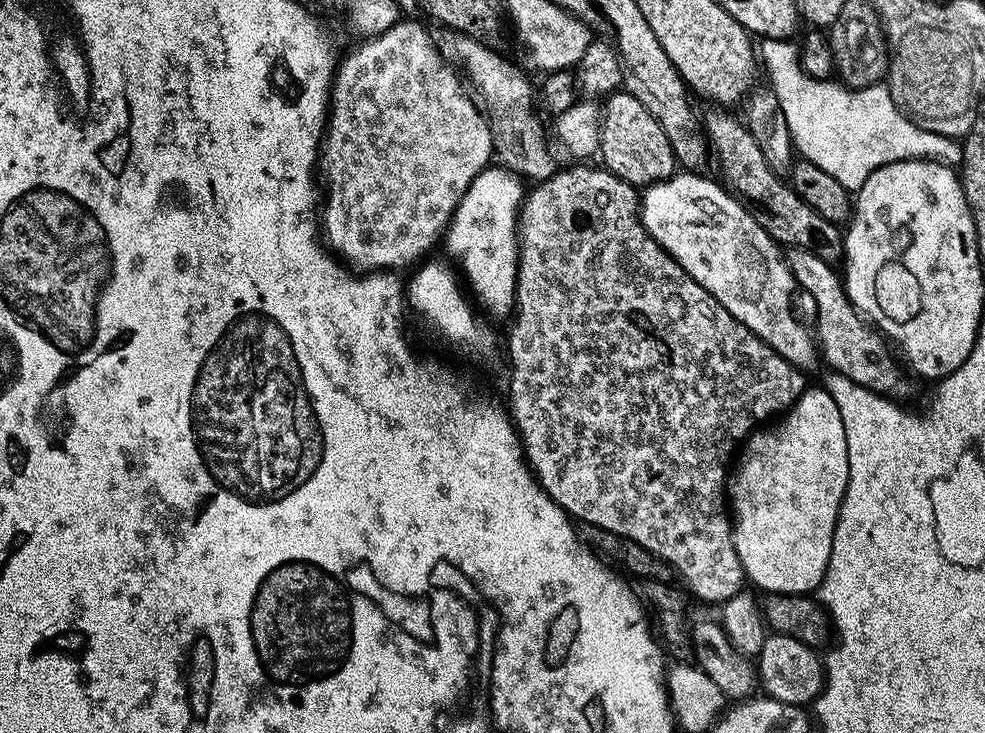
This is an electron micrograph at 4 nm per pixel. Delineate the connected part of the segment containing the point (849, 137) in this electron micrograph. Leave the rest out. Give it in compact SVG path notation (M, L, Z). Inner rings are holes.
M765 37L758 46L758 54L770 78L771 93L777 97L778 108L786 118L789 134L795 151L808 161L814 162L831 177L838 179L849 192L860 189L866 178L884 165L894 161L934 159L949 167L961 165L963 145L953 137L926 131L903 112L893 100L892 92L885 83L870 87L853 88L833 79L816 79L802 69L799 61L799 47L793 41Z

